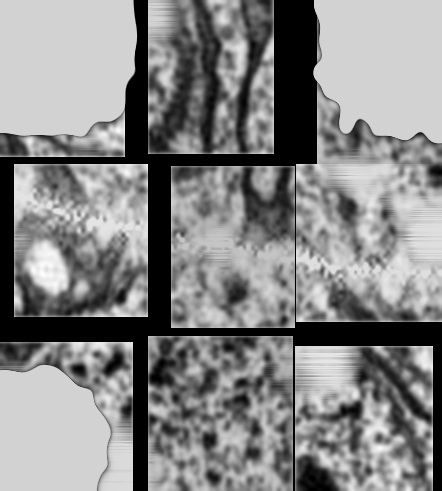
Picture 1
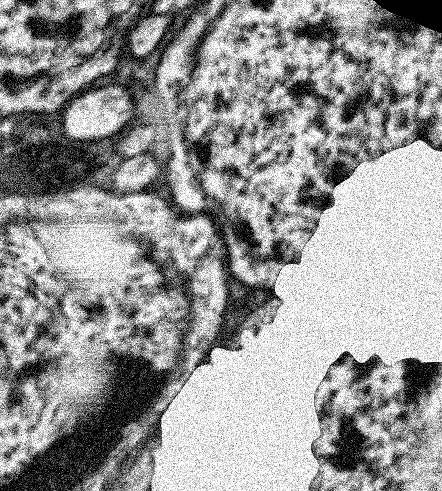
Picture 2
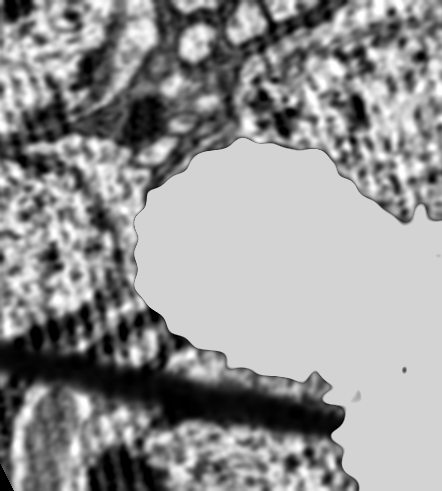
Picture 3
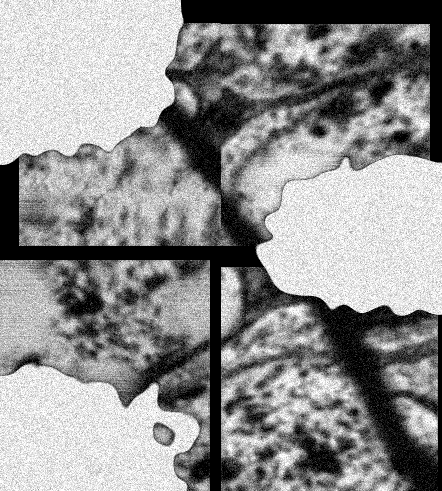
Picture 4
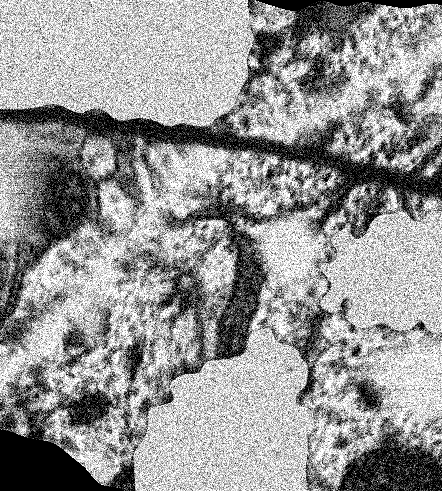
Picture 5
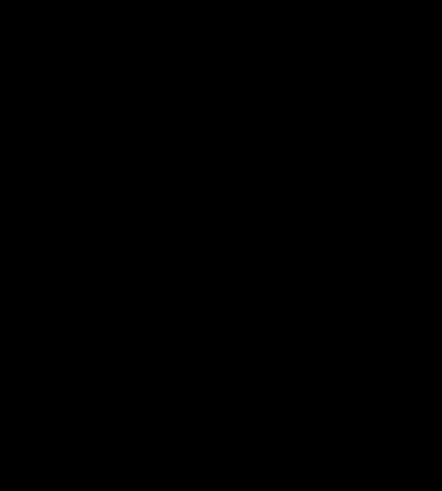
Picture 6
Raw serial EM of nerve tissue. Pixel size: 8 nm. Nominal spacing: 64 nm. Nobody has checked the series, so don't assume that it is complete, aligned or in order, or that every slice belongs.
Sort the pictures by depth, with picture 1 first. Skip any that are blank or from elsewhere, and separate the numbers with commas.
1, 3, 5, 4, 2

